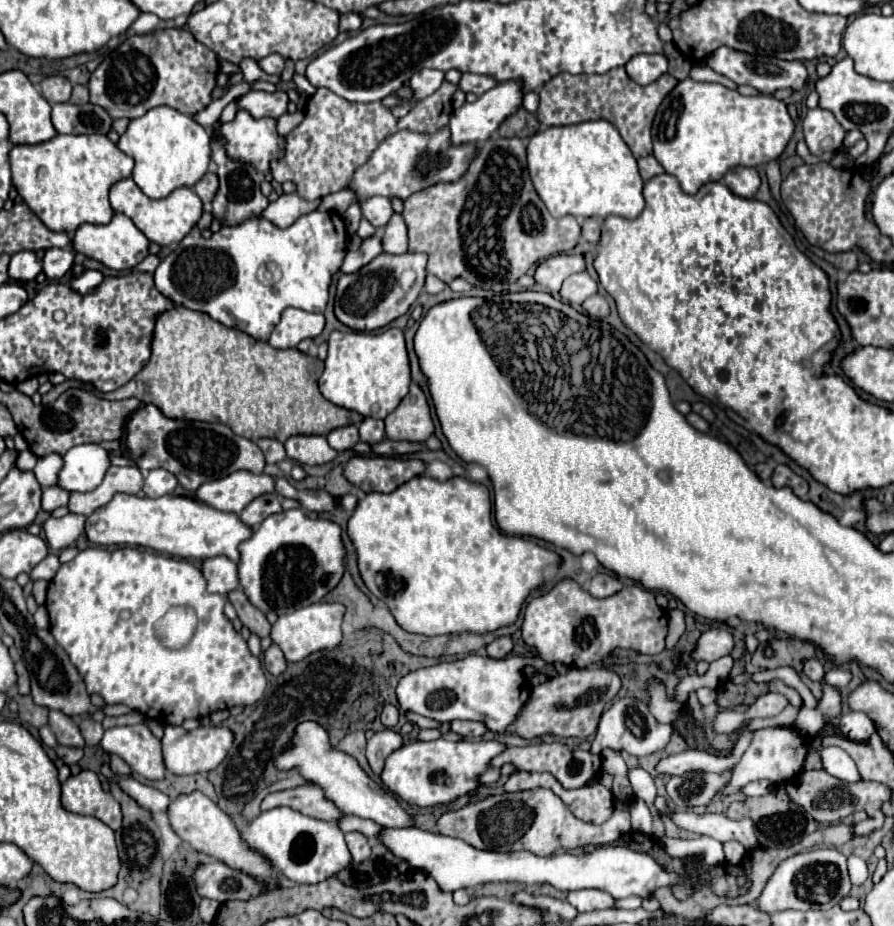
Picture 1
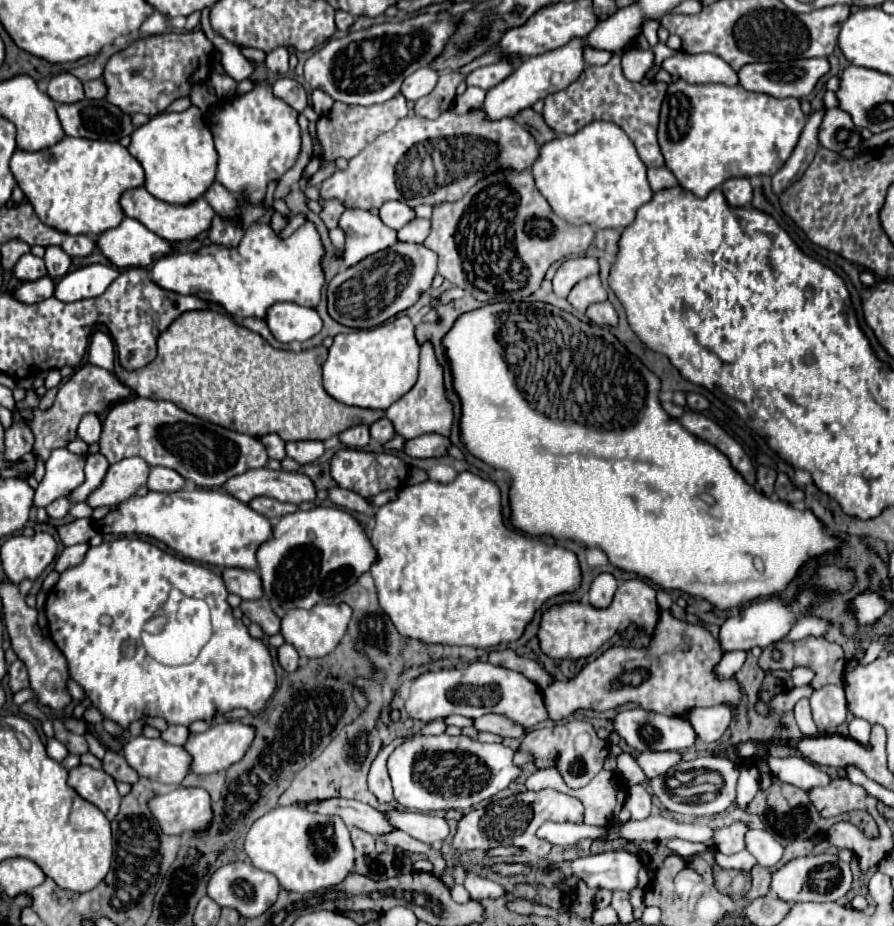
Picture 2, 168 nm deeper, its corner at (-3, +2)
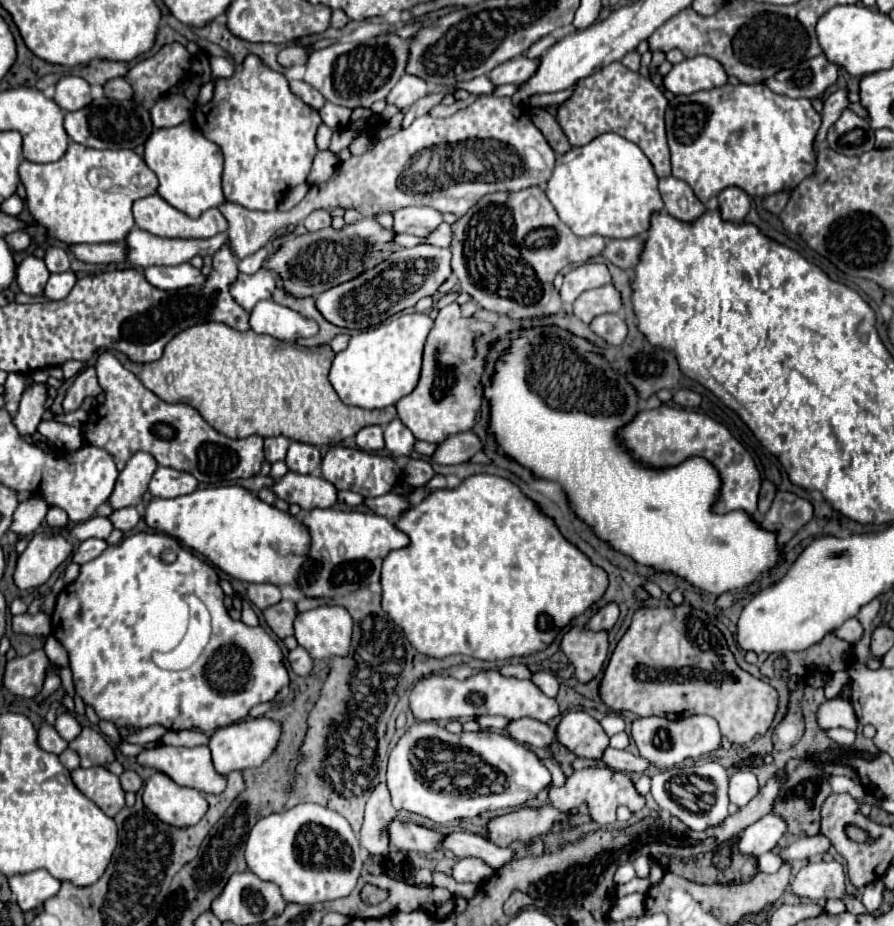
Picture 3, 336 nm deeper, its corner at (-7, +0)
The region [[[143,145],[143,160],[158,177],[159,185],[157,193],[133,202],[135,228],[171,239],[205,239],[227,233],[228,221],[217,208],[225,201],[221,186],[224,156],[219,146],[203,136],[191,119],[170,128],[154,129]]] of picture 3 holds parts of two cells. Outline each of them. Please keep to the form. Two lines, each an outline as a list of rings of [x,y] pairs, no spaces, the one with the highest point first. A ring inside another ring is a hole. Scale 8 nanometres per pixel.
[[[186,120],[170,128],[154,129],[143,145],[143,160],[158,177],[157,194],[164,198],[170,206],[174,206],[190,218],[198,218],[202,212],[209,210],[209,208],[217,208],[225,201],[221,186],[224,156],[218,145],[202,135],[193,120]]]
[[[155,193],[145,198],[135,200],[132,205],[132,213],[135,221],[135,228],[150,232],[154,236],[171,239],[205,239],[214,235],[227,233],[228,221],[222,216],[218,208],[209,208],[202,212],[198,218],[190,218],[184,212],[170,206],[164,198]]]

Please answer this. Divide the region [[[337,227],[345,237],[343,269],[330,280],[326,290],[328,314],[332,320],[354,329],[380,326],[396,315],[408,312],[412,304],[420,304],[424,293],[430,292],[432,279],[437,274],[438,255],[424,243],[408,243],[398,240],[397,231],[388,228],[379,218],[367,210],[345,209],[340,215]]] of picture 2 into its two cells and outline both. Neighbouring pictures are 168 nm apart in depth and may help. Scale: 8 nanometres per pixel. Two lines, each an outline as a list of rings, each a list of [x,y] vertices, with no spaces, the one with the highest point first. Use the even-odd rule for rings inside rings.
[[[345,209],[340,215],[337,227],[345,237],[343,265],[354,266],[363,258],[386,250],[399,242],[397,231],[388,228],[379,218],[367,210]]]
[[[424,243],[396,244],[363,258],[343,269],[330,280],[326,290],[328,314],[332,320],[354,329],[380,326],[396,315],[408,312],[412,304],[420,304],[424,293],[430,292],[437,274],[438,255]]]

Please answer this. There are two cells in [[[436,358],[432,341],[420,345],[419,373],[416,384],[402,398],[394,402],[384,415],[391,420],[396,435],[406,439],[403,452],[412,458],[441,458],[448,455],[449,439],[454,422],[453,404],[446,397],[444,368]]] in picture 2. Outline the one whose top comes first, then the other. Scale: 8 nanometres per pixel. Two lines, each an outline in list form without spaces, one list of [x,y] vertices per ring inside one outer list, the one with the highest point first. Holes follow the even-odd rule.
[[[425,341],[420,345],[419,373],[416,384],[402,398],[394,402],[384,415],[391,420],[396,430],[396,435],[407,440],[418,438],[423,434],[437,433],[441,436],[450,436],[454,422],[453,404],[446,397],[444,385],[444,368],[436,358],[432,341]]]
[[[428,433],[407,440],[403,452],[412,458],[441,458],[448,455],[450,439],[437,433]]]

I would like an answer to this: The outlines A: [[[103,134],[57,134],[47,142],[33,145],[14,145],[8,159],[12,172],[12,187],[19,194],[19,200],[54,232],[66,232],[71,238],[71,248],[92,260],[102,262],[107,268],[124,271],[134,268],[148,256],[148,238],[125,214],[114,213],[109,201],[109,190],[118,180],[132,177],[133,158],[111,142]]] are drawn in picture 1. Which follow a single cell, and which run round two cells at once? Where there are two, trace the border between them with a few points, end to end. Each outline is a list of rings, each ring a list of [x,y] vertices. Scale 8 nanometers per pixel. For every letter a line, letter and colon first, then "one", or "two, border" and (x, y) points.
A: two, border (114, 213), (105, 224), (81, 223), (71, 235)

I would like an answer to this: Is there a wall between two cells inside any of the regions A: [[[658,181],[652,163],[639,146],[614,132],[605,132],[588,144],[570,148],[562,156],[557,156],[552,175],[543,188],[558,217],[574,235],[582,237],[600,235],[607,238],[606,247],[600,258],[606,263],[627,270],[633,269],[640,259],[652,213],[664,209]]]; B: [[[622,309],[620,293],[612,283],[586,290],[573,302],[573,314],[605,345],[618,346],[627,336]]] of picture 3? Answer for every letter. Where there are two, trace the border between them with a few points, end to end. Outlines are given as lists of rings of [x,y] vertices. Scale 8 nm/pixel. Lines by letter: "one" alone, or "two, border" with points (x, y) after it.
A: two, border (645, 234), (626, 237), (607, 239)
B: two, border (619, 313), (602, 313), (597, 315), (588, 325)

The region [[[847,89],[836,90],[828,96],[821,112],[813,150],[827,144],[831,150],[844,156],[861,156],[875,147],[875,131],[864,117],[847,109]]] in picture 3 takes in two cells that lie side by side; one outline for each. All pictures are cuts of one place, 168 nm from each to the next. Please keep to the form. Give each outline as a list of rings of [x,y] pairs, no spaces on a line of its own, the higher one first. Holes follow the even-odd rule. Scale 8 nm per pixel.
[[[847,89],[836,90],[836,92],[833,92],[823,100],[824,108],[822,108],[821,112],[821,123],[813,142],[813,150],[815,152],[817,152],[819,147],[826,144],[829,128],[838,121],[838,117],[842,115],[842,111],[847,109],[849,104],[848,93]]]
[[[845,109],[838,121],[829,128],[826,144],[838,154],[861,156],[875,147],[874,133],[864,117]]]

